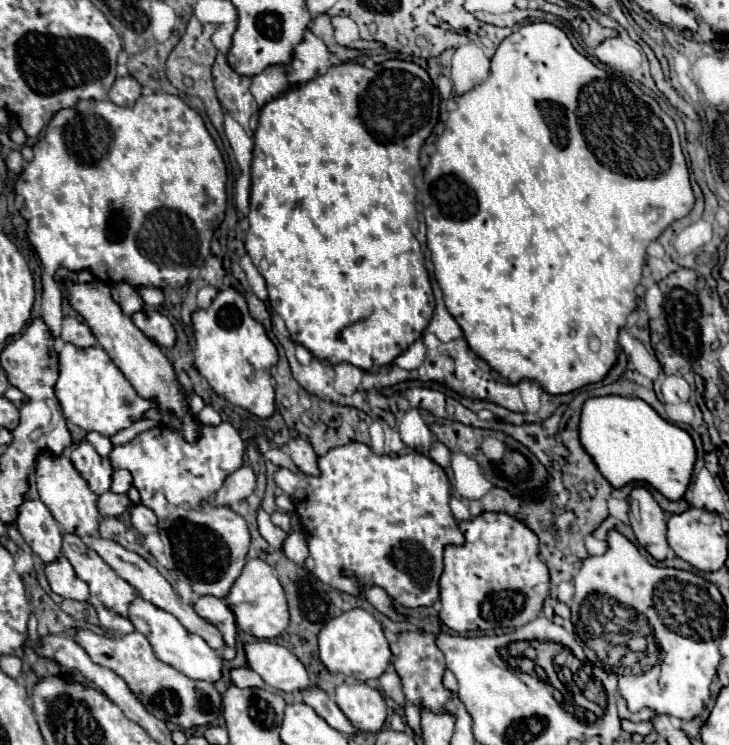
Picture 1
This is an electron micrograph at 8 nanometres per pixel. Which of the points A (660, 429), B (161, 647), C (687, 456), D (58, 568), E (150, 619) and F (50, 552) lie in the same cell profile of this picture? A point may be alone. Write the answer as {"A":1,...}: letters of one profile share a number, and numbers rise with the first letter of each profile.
{"A":1,"B":2,"C":1,"D":3,"E":2,"F":4}

